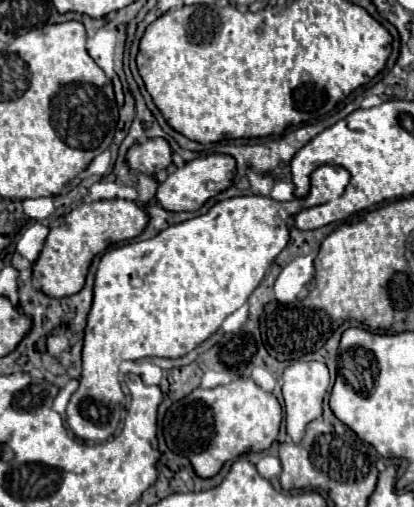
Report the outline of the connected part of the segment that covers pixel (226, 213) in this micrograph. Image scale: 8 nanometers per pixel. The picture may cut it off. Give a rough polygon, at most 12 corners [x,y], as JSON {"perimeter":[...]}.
{"perimeter":[[236,196],[106,252],[66,414],[108,440],[122,360],[210,338],[288,244],[306,198]]}

